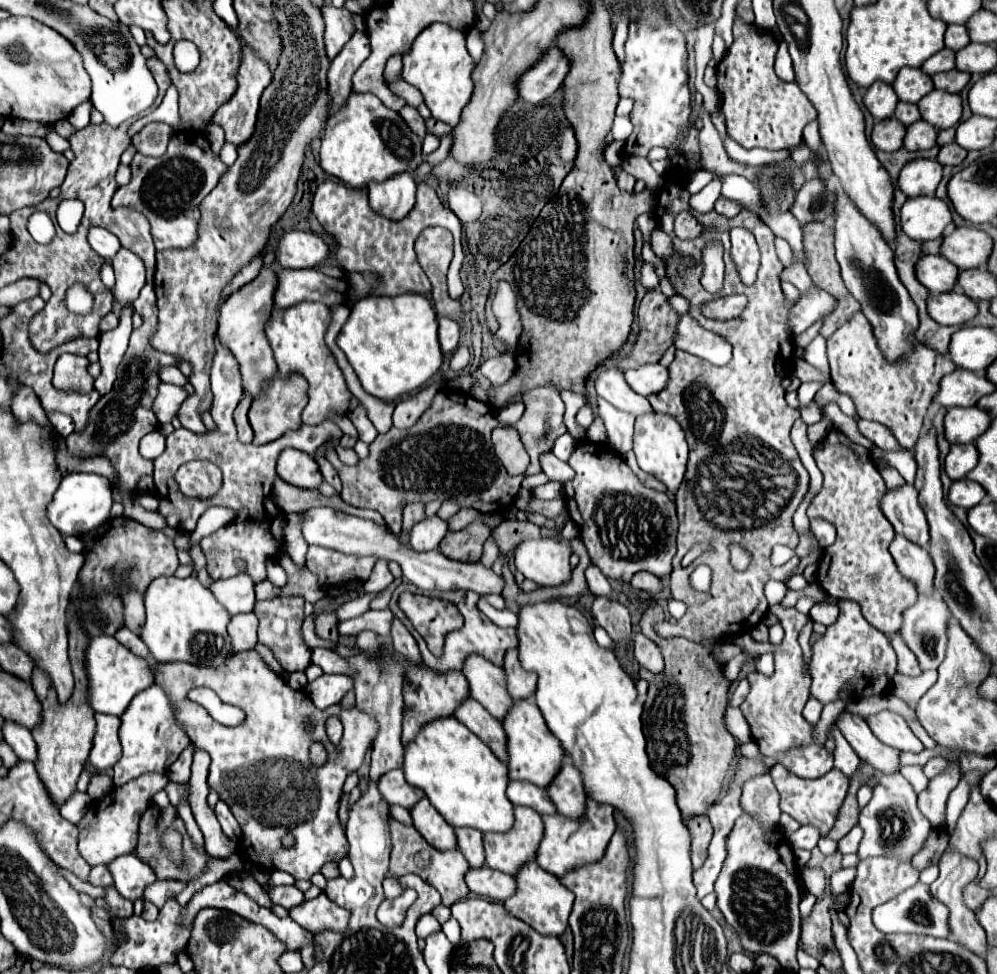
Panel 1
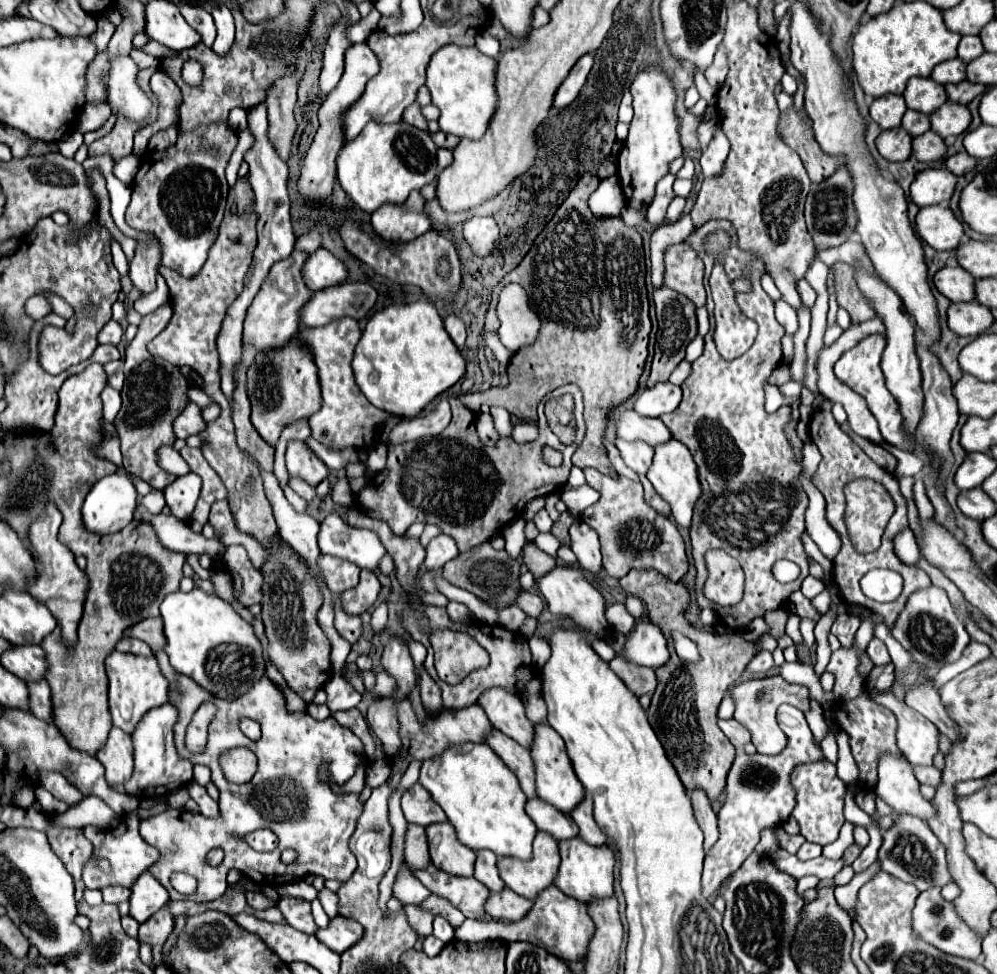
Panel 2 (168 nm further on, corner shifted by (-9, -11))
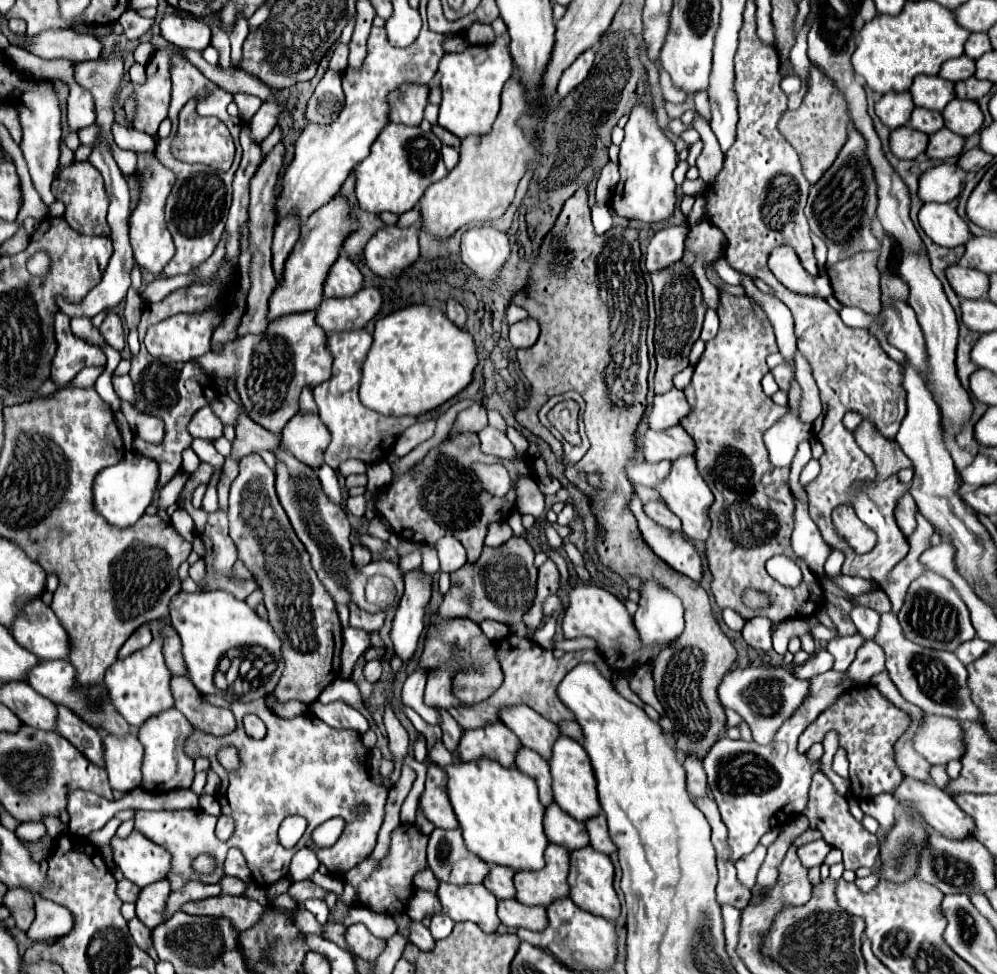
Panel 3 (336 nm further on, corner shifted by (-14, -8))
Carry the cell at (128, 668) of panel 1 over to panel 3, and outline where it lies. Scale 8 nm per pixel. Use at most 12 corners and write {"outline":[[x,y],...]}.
{"outline":[[160,636],[106,672],[110,698],[140,728],[170,710]]}

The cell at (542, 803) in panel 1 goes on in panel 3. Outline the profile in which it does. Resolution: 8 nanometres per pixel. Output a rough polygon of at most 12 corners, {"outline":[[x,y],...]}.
{"outline":[[546,808],[544,828],[550,842],[570,852],[588,846],[584,824]]}

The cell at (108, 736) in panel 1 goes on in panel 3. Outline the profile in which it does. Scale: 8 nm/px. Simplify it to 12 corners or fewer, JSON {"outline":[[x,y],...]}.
{"outline":[[132,734],[104,738],[110,786],[142,784],[144,748]]}

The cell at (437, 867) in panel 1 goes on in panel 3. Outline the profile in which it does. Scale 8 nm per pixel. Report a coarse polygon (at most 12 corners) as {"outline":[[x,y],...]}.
{"outline":[[440,884],[442,914],[498,930],[496,896],[482,884]]}

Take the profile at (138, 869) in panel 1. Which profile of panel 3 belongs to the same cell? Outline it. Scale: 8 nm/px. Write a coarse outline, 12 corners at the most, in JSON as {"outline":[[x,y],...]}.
{"outline":[[168,880],[142,888],[136,914],[154,930],[166,920]]}

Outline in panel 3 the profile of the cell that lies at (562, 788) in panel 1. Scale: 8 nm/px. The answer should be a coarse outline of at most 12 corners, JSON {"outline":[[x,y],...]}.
{"outline":[[606,816],[586,822],[590,846],[604,854],[614,854],[616,844],[608,836]]}

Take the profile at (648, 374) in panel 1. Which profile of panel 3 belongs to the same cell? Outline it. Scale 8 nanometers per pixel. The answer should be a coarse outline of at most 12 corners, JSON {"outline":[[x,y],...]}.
{"outline":[[682,390],[654,398],[652,430],[678,426],[692,412]]}

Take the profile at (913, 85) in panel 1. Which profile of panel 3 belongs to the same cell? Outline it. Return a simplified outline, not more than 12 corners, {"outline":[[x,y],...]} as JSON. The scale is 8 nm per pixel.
{"outline":[[916,76],[914,104],[942,110],[956,98],[954,84],[940,76]]}

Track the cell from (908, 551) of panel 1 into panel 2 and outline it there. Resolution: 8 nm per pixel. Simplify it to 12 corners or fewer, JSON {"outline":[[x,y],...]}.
{"outline":[[911,529],[901,531],[893,543],[905,565],[917,565],[919,547]]}

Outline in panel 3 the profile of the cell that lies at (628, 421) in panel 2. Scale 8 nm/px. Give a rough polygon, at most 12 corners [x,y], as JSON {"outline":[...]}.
{"outline":[[682,426],[648,430],[642,450],[648,462],[676,460],[696,452]]}

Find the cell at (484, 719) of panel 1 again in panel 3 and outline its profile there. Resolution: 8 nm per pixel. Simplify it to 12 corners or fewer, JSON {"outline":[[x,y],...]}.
{"outline":[[520,748],[516,768],[538,784],[540,802],[552,804],[548,762],[530,748]]}

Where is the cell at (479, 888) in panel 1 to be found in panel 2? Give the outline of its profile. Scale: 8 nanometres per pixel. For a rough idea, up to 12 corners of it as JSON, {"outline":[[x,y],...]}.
{"outline":[[505,887],[489,893],[485,911],[497,921],[519,921],[533,901]]}

